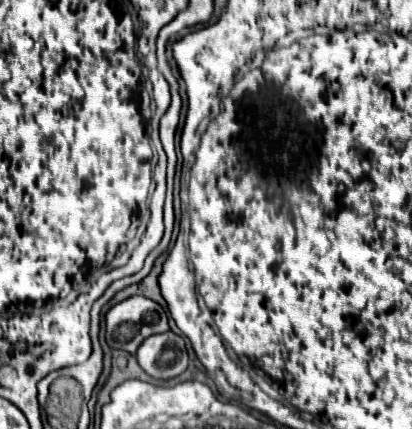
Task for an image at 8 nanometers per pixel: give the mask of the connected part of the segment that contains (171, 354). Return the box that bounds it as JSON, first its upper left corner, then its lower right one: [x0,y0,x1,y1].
[136,331,188,381]

